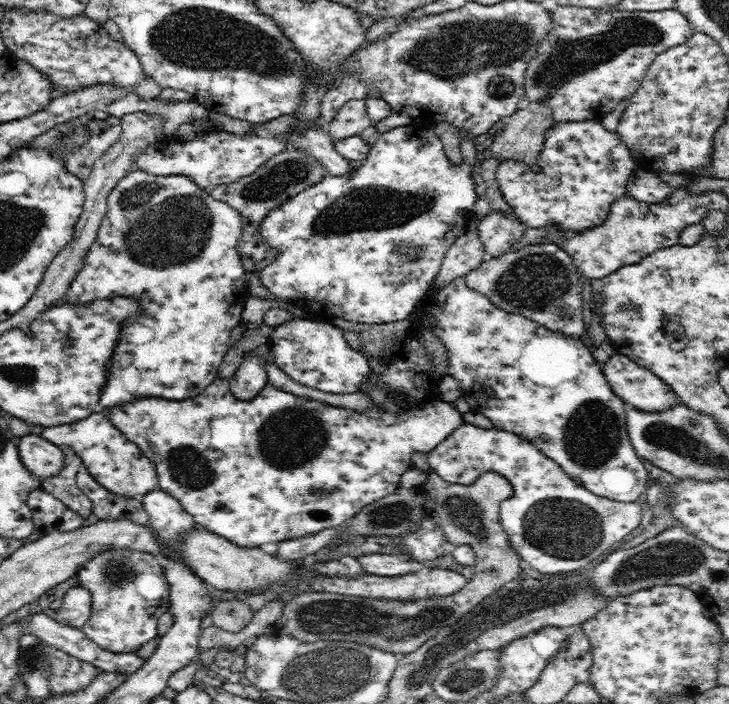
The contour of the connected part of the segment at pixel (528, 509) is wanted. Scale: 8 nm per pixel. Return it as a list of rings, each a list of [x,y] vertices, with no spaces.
[[[463,422],[459,428],[448,436],[434,450],[426,453],[430,470],[440,475],[446,482],[452,484],[464,484],[470,486],[484,472],[493,470],[505,477],[512,485],[513,493],[500,502],[500,522],[512,550],[528,562],[531,568],[544,574],[556,574],[556,572],[570,572],[584,568],[592,560],[596,560],[602,552],[610,550],[610,546],[618,540],[622,540],[626,534],[630,534],[642,518],[644,508],[637,502],[619,502],[604,496],[598,496],[584,485],[580,485],[572,479],[560,464],[544,456],[538,448],[535,448],[528,440],[524,440],[514,432],[506,432],[493,427],[490,430]]]

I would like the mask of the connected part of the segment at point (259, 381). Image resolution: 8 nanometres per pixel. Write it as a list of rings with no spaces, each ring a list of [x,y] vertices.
[[[248,353],[242,364],[231,378],[231,390],[238,400],[252,400],[256,398],[262,388],[268,384],[265,359],[257,354]]]

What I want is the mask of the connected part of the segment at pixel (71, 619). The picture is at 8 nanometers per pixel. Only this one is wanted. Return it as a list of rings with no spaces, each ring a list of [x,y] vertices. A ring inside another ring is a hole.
[[[79,584],[67,590],[60,613],[66,624],[76,628],[82,628],[90,618],[92,610],[92,595],[88,589]]]

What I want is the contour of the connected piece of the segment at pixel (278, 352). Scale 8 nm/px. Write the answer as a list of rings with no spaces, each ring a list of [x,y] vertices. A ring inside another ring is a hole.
[[[298,315],[297,319],[290,319],[282,324],[275,326],[275,329],[270,334],[268,345],[274,353],[274,362],[280,367],[290,379],[306,384],[311,388],[322,390],[332,394],[353,394],[360,391],[362,384],[366,384],[366,380],[370,378],[370,372],[367,365],[366,356],[361,356],[359,351],[352,349],[344,339],[342,330],[334,326],[330,322],[317,322],[306,320]]]

